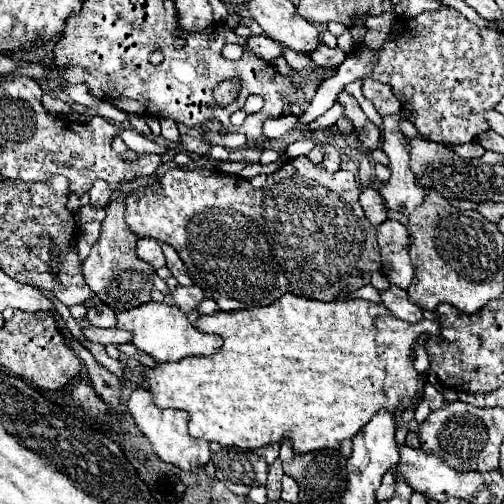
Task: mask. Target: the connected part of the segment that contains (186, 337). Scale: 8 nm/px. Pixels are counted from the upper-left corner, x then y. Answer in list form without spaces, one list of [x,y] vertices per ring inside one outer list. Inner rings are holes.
[[[150,301],[146,305],[140,307],[132,307],[128,311],[118,313],[118,329],[126,329],[134,333],[132,343],[142,349],[144,353],[152,355],[158,363],[166,363],[166,361],[180,361],[184,357],[204,357],[204,355],[214,355],[220,347],[222,341],[220,335],[208,335],[198,331],[186,317],[184,311],[180,311],[174,305],[166,305],[166,303],[156,303]]]

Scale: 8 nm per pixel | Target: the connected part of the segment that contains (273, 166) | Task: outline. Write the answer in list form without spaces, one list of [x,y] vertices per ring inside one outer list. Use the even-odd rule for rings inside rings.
[[[250,163],[250,165],[246,165],[244,169],[242,169],[242,177],[244,179],[252,179],[252,177],[256,177],[256,175],[260,175],[260,173],[272,173],[272,171],[276,171],[278,169],[278,163],[270,163],[270,165],[260,165],[260,163]]]

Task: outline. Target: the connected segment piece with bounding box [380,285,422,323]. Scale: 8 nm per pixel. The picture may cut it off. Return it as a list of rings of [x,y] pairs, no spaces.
[[[390,285],[386,291],[380,291],[380,297],[382,297],[382,303],[386,305],[386,309],[390,309],[396,317],[400,317],[408,323],[416,323],[422,319],[422,309],[408,301],[408,295],[404,289]]]

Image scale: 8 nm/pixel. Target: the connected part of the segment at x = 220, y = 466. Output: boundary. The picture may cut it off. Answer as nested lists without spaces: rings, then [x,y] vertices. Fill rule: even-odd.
[[[222,447],[214,453],[212,463],[216,467],[216,477],[236,495],[246,495],[250,489],[266,483],[268,463],[254,451]]]

